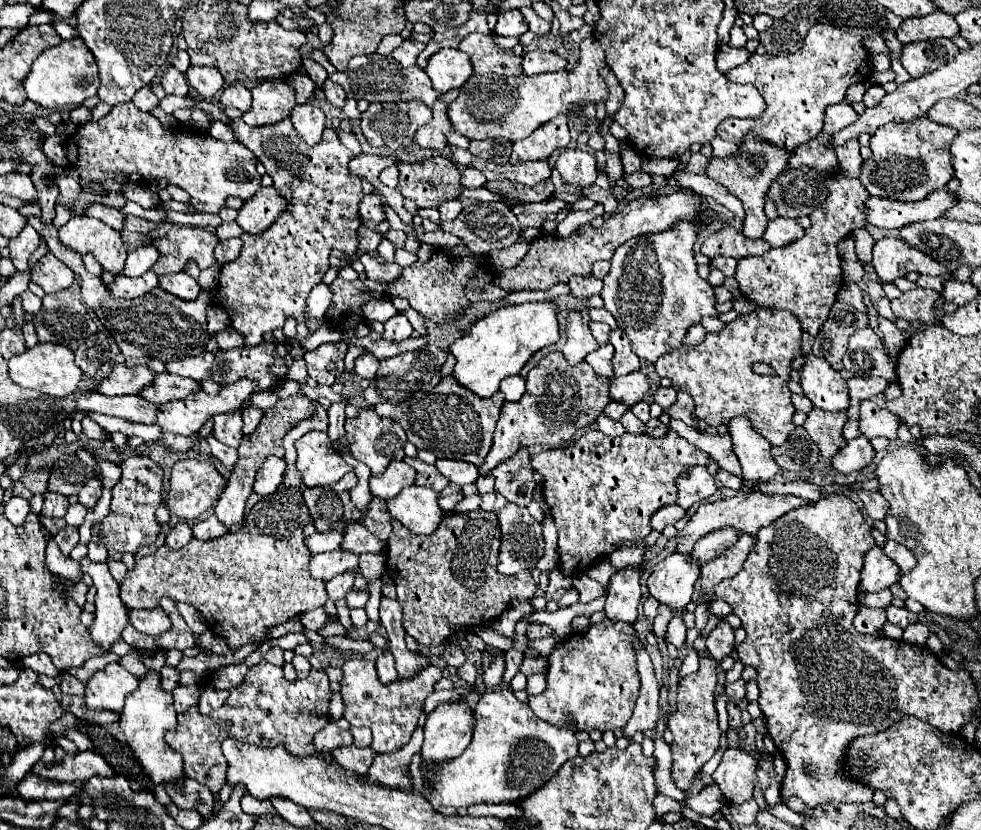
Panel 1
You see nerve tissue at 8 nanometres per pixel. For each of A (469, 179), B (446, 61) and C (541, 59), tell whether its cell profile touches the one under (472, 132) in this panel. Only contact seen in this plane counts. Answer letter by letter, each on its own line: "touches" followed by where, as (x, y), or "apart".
A: apart
B: touches (466, 81)
C: touches (542, 73)

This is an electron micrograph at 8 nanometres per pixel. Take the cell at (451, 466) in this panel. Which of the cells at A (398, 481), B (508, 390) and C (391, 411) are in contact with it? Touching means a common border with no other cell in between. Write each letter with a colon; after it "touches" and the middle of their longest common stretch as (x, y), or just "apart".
A: apart
B: apart
C: touches (459, 459)

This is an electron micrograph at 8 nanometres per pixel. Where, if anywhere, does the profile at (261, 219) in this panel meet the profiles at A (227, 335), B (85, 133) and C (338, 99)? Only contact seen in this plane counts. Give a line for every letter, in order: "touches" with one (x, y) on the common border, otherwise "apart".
A: apart
B: touches (254, 194)
C: apart

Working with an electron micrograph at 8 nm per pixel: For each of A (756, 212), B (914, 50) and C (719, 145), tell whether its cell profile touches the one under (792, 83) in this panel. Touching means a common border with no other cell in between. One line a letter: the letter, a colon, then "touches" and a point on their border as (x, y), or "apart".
A: touches (766, 141)
B: apart
C: touches (727, 140)

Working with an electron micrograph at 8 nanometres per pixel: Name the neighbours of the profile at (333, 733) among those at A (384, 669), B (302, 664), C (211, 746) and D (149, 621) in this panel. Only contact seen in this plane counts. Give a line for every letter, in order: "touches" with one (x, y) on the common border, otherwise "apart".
A: apart
B: apart
C: touches (315, 733)
D: apart

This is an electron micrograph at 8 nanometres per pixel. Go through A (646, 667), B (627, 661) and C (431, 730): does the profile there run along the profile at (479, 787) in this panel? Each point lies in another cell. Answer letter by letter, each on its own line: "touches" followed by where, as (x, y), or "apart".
A: apart
B: touches (547, 721)
C: touches (463, 749)

